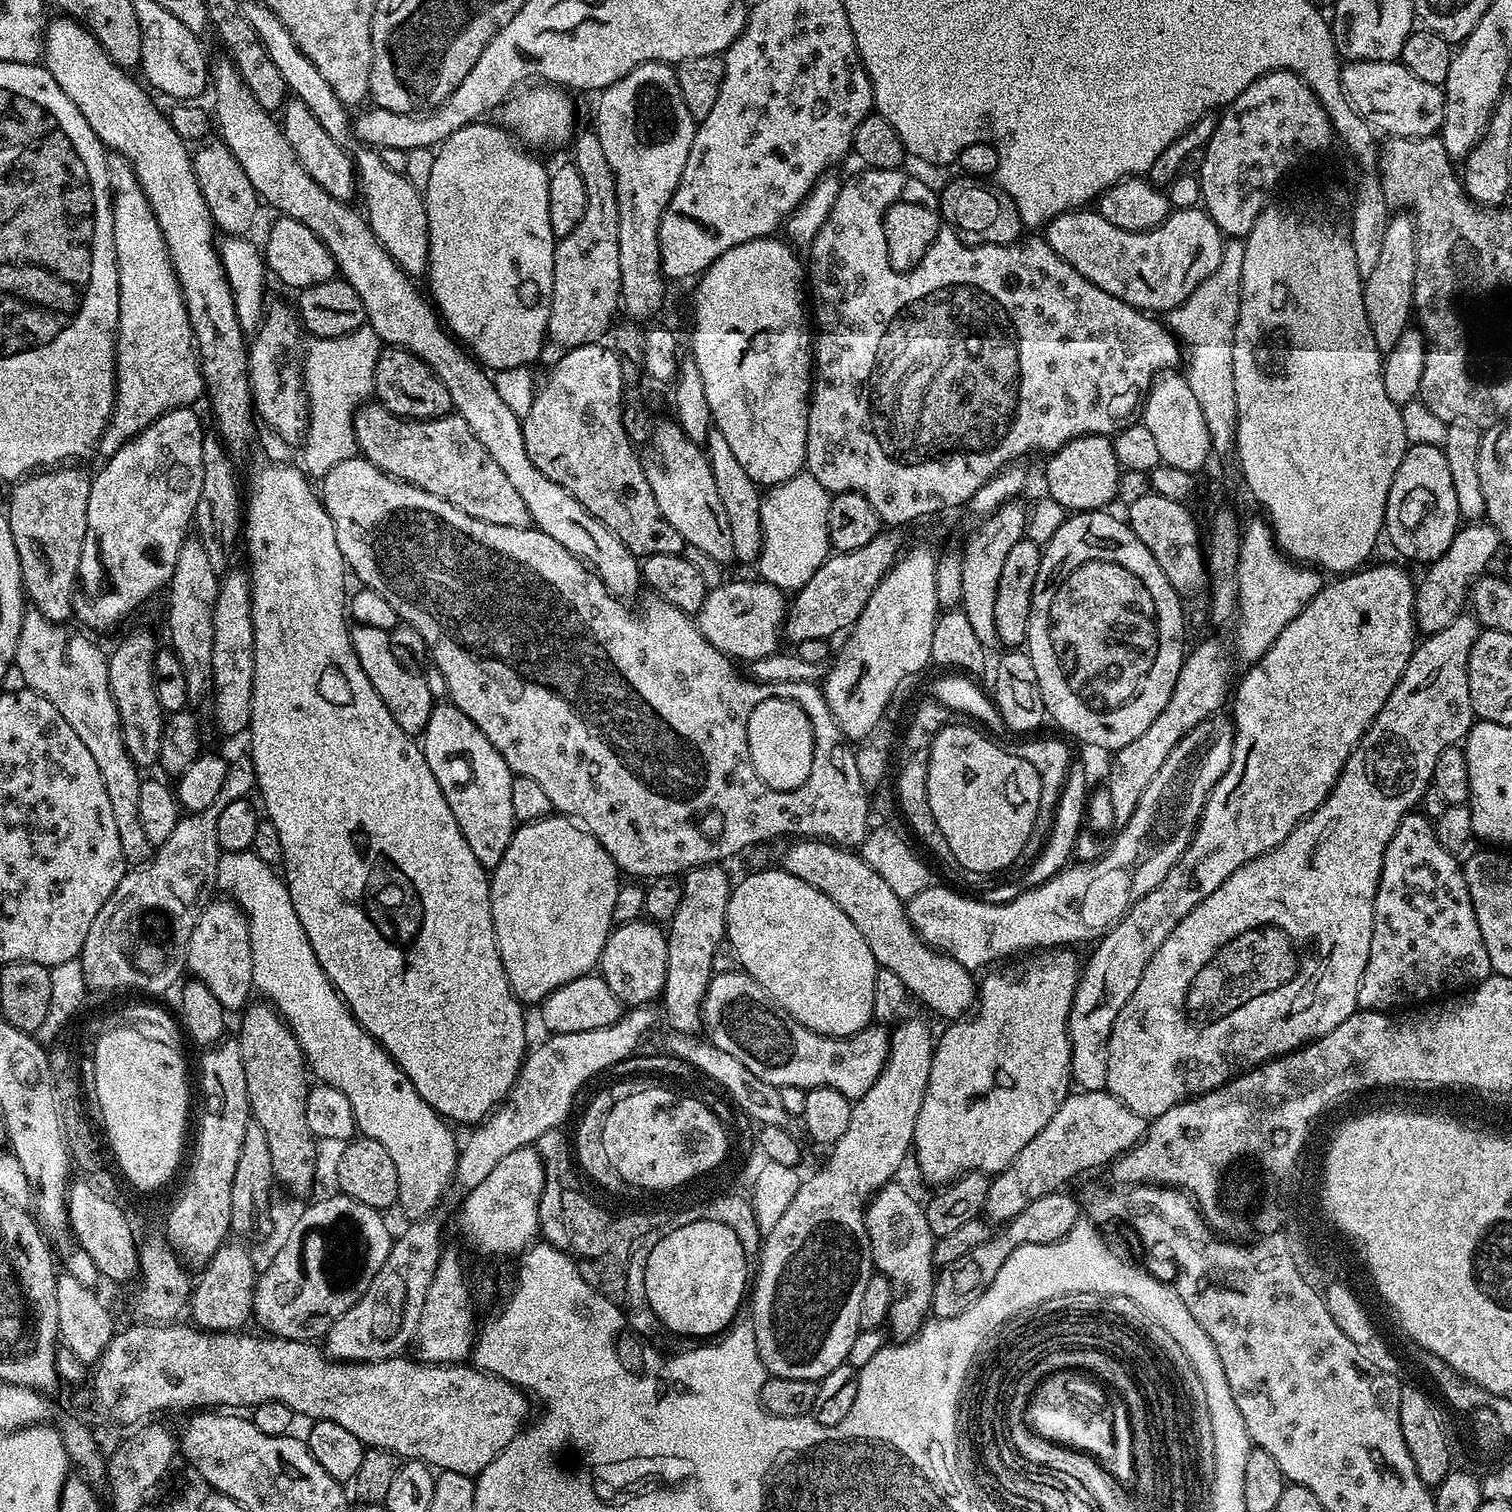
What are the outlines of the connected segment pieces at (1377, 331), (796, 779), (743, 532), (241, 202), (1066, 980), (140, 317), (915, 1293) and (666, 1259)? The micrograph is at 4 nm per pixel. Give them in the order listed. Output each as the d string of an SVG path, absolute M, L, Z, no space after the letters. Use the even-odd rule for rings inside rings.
M1396 214L1391 217L1386 226L1386 238L1382 241L1382 255L1378 258L1378 266L1373 273L1363 277L1364 305L1366 318L1370 322L1370 330L1376 339L1376 345L1381 353L1386 354L1402 338L1402 334L1410 327L1410 317L1413 315L1412 295L1414 294L1414 274L1416 273L1416 222L1408 214Z
M764 699L750 712L747 722L747 749L755 773L776 792L793 792L805 784L813 768L815 740L810 716L789 699Z
M715 430L709 432L706 455L710 462L710 470L714 474L714 486L718 486L718 494L722 494L722 507L726 509L726 519L730 521L730 534L734 537L734 554L739 563L755 565L762 550L762 514L760 502L761 489L742 470L734 449L726 443L726 438Z
M212 139L201 143L197 147L201 148L192 152L192 169L194 178L198 178L198 190L202 190L202 198L206 198L212 223L221 233L227 236L247 237L252 223L256 220L256 211L262 208L262 201L257 196L254 186L250 186L250 178L246 178L246 170L238 166L238 158L234 158L234 154L225 146L223 140Z
M1048 950L1037 956L1036 964L1026 965L1020 976L1016 972L989 971L989 976L979 981L974 1014L951 1021L935 1041L930 1082L922 1098L922 1110L918 1110L918 1122L914 1122L911 1146L928 1184L947 1186L966 1172L995 1174L1006 1170L1070 1094L1073 1083L1068 1019L1082 964L1072 950Z
M115 154L108 156L108 187L112 189L112 221L114 222L114 250L116 251L116 261L118 262L118 330L116 331L116 405L112 411L110 422L106 430L100 435L100 440L96 443L96 452L101 457L107 458L116 453L127 440L133 440L146 426L150 426L162 414L166 414L171 408L187 408L195 405L196 399L203 397L206 392L204 374L200 370L200 362L196 351L196 342L192 335L190 318L186 314L184 299L180 293L180 283L176 277L176 271L172 268L170 254L166 250L166 242L162 238L162 230L152 213L150 202L134 174L134 170L128 164L128 159Z
M889 1182L867 1201L864 1209L864 1221L870 1238L872 1263L875 1271L890 1282L893 1295L892 1305L888 1311L886 1328L893 1332L897 1341L903 1342L912 1339L919 1332L925 1320L929 1319L932 1307L932 1288L936 1284L937 1269L932 1263L932 1246L934 1237L930 1226L926 1222L925 1205L919 1204L902 1185Z
M694 1220L671 1231L654 1246L646 1262L645 1284L650 1306L669 1333L712 1338L733 1323L732 1315L739 1310L740 1299L745 1299L750 1284L746 1278L746 1254L742 1254L742 1245L730 1226Z

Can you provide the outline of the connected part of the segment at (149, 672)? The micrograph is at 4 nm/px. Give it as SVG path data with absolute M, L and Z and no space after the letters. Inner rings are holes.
M142 630L128 635L109 653L107 673L110 692L118 706L120 725L127 752L137 767L146 768L159 761L164 711L158 702L156 684L153 682L153 658L158 655L155 638Z

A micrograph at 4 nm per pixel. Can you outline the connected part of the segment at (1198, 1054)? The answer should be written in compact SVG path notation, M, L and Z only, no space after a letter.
M1462 614L1454 618L1454 622L1446 626L1446 630L1425 635L1412 651L1412 657L1406 670L1400 675L1398 686L1394 686L1390 698L1372 719L1368 731L1350 754L1326 802L1322 802L1318 810L1304 817L1300 825L1290 830L1290 834L1278 846L1274 846L1266 854L1234 870L1234 874L1230 874L1230 878L1226 878L1226 882L1222 882L1222 886L1218 886L1218 890L1214 890L1210 898L1206 898L1197 908L1190 910L1190 914L1186 914L1186 918L1182 918L1182 922L1178 922L1178 926L1174 926L1174 930L1166 934L1166 942L1162 942L1162 946L1154 950L1154 958L1150 958L1146 970L1142 970L1142 982L1138 982L1138 990L1130 994L1126 1006L1122 1006L1118 1018L1114 1018L1114 1030L1110 1030L1108 1043L1107 1091L1117 1096L1130 1110L1134 1110L1134 1114L1145 1118L1161 1116L1175 1104L1182 1104L1189 1098L1205 1096L1207 1092L1213 1092L1215 1088L1221 1088L1223 1084L1227 1084L1232 1077L1239 1076L1241 1072L1256 1066L1256 1052L1252 1052L1252 1036L1256 1036L1260 1028L1268 1028L1274 1022L1284 1022L1284 1016L1288 1012L1294 1012L1294 1022L1296 1022L1298 1012L1306 1012L1306 1008L1312 1006L1312 1002L1316 1004L1316 990L1320 980L1328 980L1328 976L1332 976L1332 968L1328 968L1330 964L1328 960L1324 960L1324 956L1328 956L1328 952L1336 948L1336 940L1340 940L1340 932L1352 932L1352 948L1356 948L1356 968L1360 968L1360 964L1366 964L1374 926L1374 898L1382 874L1382 862L1386 858L1386 846L1390 846L1390 838L1394 838L1402 818L1406 818L1408 813L1421 803L1424 792L1429 791L1434 774L1434 762L1438 762L1438 754L1442 754L1442 750L1459 745L1472 729L1474 713L1470 702L1468 663L1470 650L1481 631L1482 625L1475 615Z

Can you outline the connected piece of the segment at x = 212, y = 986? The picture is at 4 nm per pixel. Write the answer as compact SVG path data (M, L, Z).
M231 898L213 899L202 910L194 930L190 934L187 971L200 980L222 1002L226 1010L243 1009L253 995L252 955L250 954L250 930L248 920L240 905Z

